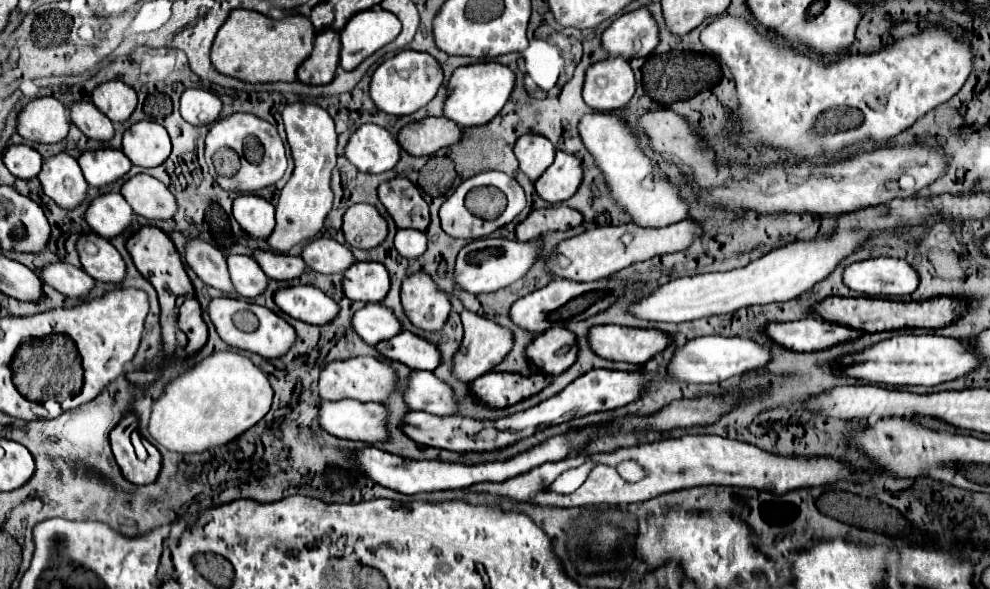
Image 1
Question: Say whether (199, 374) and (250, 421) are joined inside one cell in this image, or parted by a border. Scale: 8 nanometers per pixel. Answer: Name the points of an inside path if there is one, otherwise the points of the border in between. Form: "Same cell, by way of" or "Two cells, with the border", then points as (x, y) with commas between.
Same cell, by way of (241, 421)

